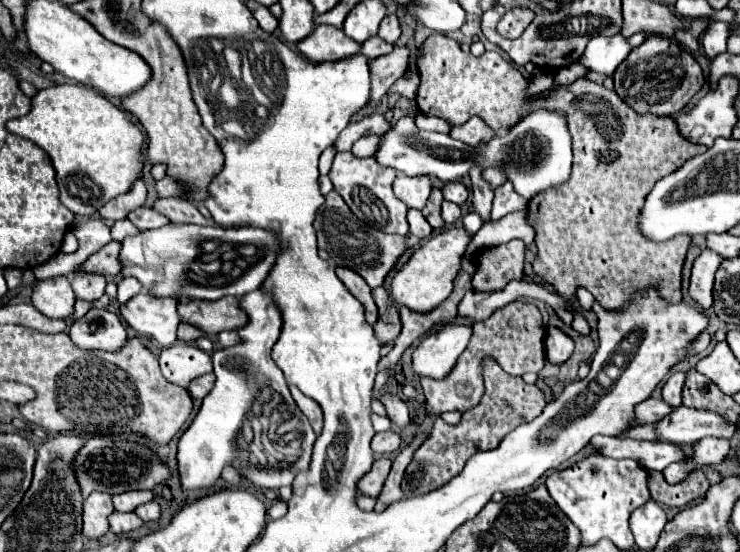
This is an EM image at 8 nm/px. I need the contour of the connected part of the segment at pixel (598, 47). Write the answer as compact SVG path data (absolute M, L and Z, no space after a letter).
M596 34L590 40L590 44L588 44L586 52L582 54L580 62L592 72L612 76L614 70L630 54L630 50L632 50L632 46L628 44L626 38L622 38L622 34L616 34L616 36Z

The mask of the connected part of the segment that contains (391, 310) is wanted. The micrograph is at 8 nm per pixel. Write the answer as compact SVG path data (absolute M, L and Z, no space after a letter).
M374 288L372 290L376 306L378 306L378 322L374 326L374 334L380 340L380 344L396 340L400 334L400 316L390 300L390 294L384 288Z

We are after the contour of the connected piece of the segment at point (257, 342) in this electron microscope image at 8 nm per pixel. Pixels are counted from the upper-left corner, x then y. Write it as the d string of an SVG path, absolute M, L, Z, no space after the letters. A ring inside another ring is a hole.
M254 290L246 296L242 296L240 302L242 302L242 308L246 310L246 314L250 314L250 322L246 324L246 328L236 330L244 338L244 342L240 342L238 346L232 346L232 348L224 348L212 356L214 374L216 374L214 390L204 398L198 416L194 418L194 422L182 434L182 438L178 442L178 470L180 470L180 482L186 490L212 488L216 484L216 480L220 478L220 472L228 460L238 466L242 464L238 446L236 446L236 436L262 386L270 386L272 390L278 390L282 400L286 404L290 404L292 408L296 408L294 400L288 392L284 374L278 370L278 366L274 366L274 362L270 358L272 346L276 344L280 330L282 330L282 314L280 314L272 294L264 292L264 290ZM234 356L242 358L246 370L240 372L240 370L226 368L228 360L232 360Z

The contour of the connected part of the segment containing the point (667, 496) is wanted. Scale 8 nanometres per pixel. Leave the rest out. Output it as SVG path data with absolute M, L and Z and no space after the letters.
M696 470L692 474L688 474L682 482L670 486L666 484L666 480L662 478L662 472L648 472L648 488L652 494L652 500L656 500L658 504L664 506L690 506L696 500L702 500L706 490L720 482L720 474L714 470Z

